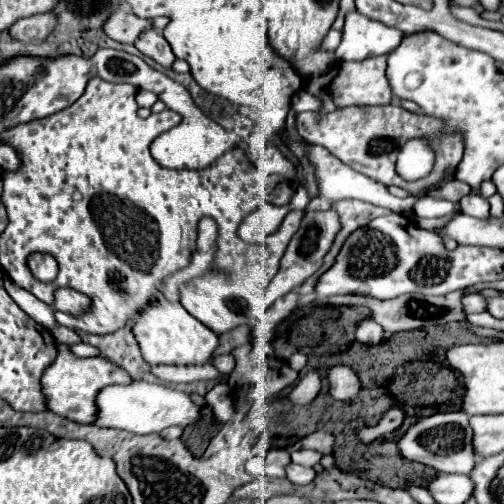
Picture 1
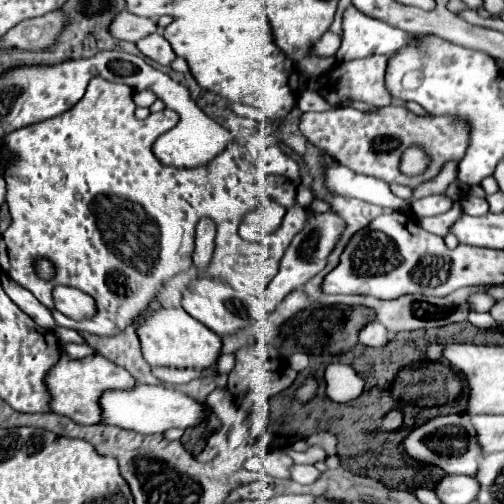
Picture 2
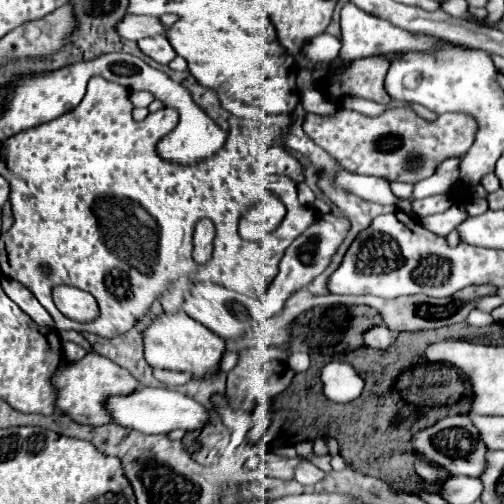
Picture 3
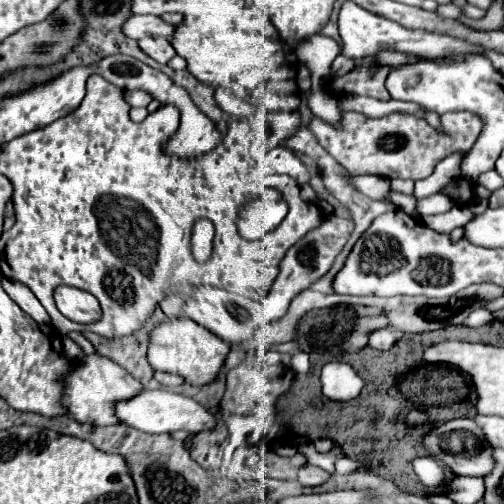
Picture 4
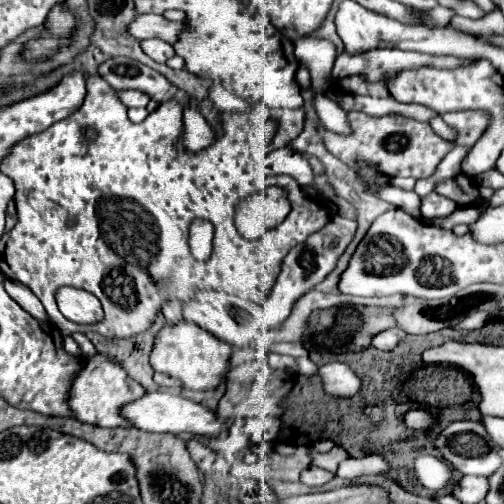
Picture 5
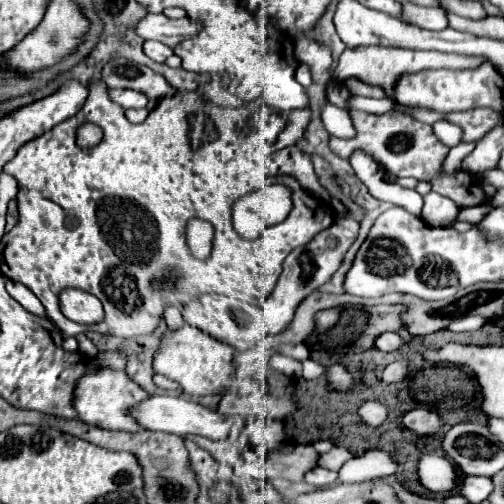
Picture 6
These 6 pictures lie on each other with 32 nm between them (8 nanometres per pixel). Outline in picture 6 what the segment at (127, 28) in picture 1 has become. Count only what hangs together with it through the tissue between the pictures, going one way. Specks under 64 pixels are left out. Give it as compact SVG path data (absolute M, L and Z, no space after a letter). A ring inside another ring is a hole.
M146 14L136 26L134 32L144 40L160 40L168 46L178 44L180 40L198 32L198 24L188 18L170 20L164 14Z

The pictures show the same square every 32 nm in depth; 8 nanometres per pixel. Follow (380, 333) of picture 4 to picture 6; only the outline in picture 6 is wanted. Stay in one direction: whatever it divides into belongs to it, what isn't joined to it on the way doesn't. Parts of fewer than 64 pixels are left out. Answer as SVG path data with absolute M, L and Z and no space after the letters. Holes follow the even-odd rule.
M384 332L374 340L374 346L382 352L394 352L404 344L404 338L398 332Z

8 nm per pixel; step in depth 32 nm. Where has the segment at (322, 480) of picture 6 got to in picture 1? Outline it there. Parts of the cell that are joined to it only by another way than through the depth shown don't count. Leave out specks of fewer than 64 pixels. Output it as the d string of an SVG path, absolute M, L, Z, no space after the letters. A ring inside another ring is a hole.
M290 464L290 466L286 468L286 476L288 476L288 480L294 482L294 484L308 484L308 482L316 476L316 472L314 472L312 468L304 468L304 466Z

